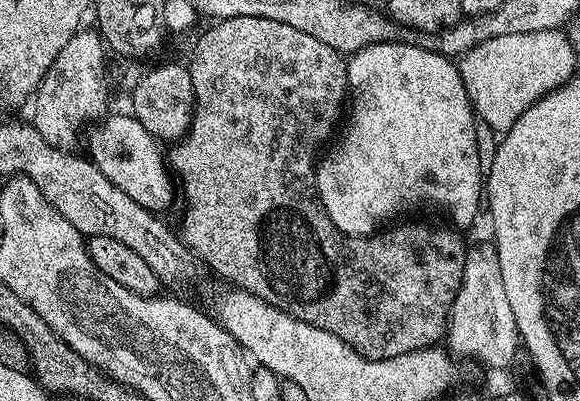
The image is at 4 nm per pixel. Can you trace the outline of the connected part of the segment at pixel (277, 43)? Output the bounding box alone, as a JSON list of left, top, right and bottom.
[168,16,468,360]

